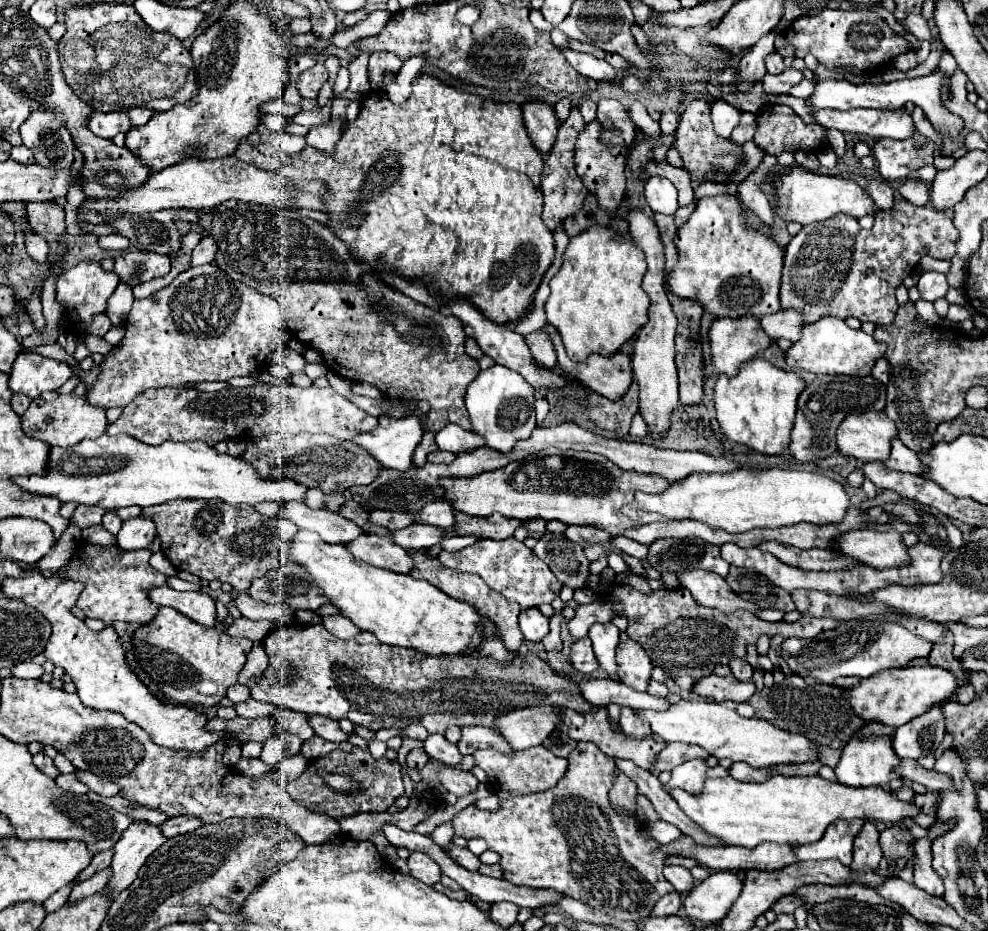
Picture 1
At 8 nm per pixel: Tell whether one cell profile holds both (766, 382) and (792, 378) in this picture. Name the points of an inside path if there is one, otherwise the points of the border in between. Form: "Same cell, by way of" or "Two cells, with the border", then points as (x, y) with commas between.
Same cell, by way of (779, 375)

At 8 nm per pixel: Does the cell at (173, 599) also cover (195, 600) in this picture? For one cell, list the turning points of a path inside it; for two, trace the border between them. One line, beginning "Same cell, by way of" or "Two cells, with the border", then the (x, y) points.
Same cell, by way of (188, 596)

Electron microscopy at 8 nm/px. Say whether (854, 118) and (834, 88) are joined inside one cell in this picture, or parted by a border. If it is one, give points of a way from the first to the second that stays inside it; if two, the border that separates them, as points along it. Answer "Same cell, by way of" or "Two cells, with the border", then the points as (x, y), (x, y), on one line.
Two cells, with the border (811, 108), (827, 108), (840, 110), (849, 110), (854, 108), (871, 108), (887, 111), (901, 110), (902, 108), (904, 108)

